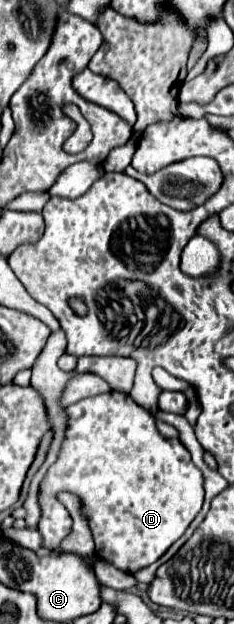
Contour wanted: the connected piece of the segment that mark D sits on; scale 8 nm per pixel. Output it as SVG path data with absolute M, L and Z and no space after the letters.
M112 390L66 408L66 432L60 454L48 468L38 490L38 506L42 512L38 532L42 534L42 548L48 550L56 550L72 530L70 514L56 498L62 490L80 496L96 542L96 556L132 574L156 562L186 532L204 502L204 474L194 466L190 452L180 440L168 440L158 432L156 420L146 408L138 406L130 394Z

